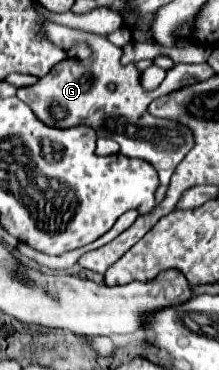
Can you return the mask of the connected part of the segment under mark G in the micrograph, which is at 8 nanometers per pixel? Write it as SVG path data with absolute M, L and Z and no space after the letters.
M106 40L104 56L92 56L88 60L64 58L36 84L28 88L18 88L17 97L26 102L32 108L32 112L48 126L54 126L54 128L68 128L68 126L80 126L80 124L92 126L98 136L104 136L104 138L98 138L98 148L96 148L98 156L118 154L118 144L120 144L120 150L124 156L150 162L160 176L160 186L166 186L178 162L194 146L194 136L190 128L178 130L178 126L168 134L148 132L146 108L152 100L160 98L162 94L158 94L158 90L152 90L152 92L144 90L140 84L142 72L136 68L136 62L130 62L124 66L120 58L122 58L122 48L116 48Z

